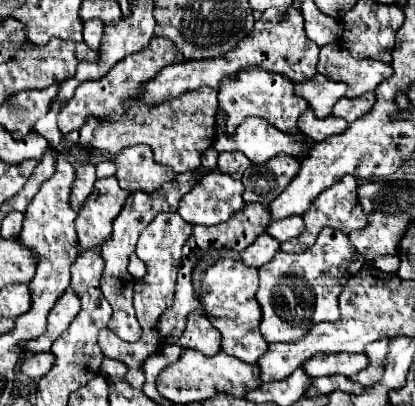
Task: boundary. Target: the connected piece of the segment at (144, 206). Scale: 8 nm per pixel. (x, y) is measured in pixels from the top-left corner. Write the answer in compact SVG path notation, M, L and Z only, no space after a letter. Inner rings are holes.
M195 171L177 175L177 179L173 183L173 193L175 193L173 197L165 195L165 185L159 191L151 193L151 195L147 195L147 193L133 193L127 199L127 203L125 203L123 211L119 213L119 217L113 221L113 235L111 235L111 239L103 241L103 245L99 249L99 253L101 253L103 261L105 261L105 271L103 271L103 277L101 277L101 291L105 295L105 299L109 301L109 305L113 307L113 317L111 317L107 327L111 331L115 331L117 337L121 337L127 343L135 343L141 337L141 327L139 327L135 311L133 311L133 283L135 283L135 279L127 273L129 257L135 253L135 243L137 243L139 235L155 219L155 215L159 215L163 211L177 211L183 193L179 193L175 189L191 189L191 181L189 181L191 177L195 177Z

